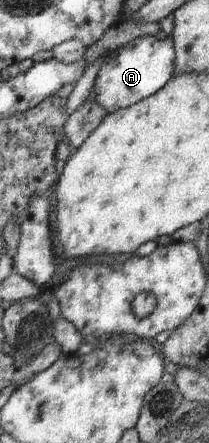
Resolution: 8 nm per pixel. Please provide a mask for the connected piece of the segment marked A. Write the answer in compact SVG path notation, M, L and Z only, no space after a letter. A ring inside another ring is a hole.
M144 35L136 41L122 45L104 60L95 78L94 100L107 113L128 108L138 101L156 94L172 78L175 63L175 48L173 40L166 37L163 40L154 35Z

